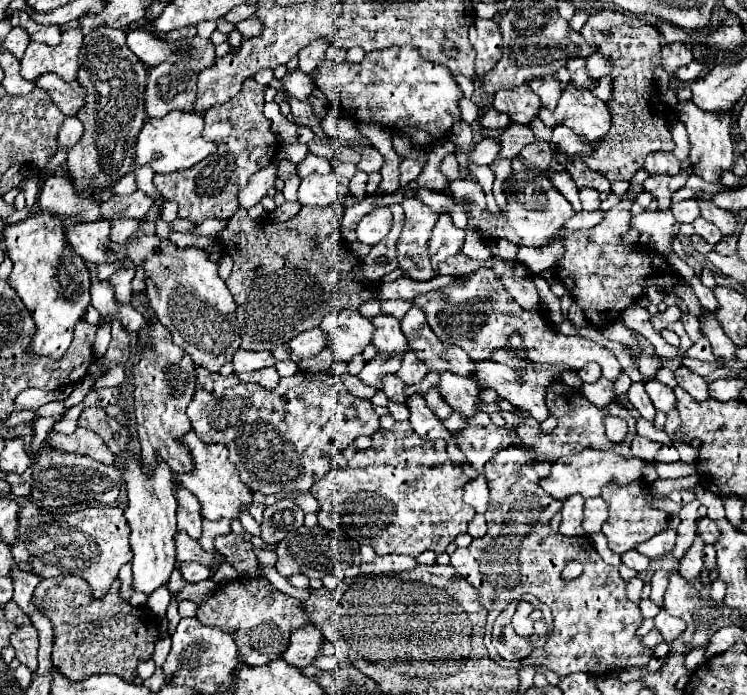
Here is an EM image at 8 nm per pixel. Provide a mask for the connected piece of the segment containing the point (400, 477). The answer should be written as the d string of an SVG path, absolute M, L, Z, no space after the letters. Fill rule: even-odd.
M397 422L393 430L379 430L373 436L373 446L369 450L357 450L353 458L335 458L331 470L313 484L311 494L319 502L319 524L327 530L343 530L359 544L371 546L377 554L407 554L417 558L425 550L445 552L445 548L459 536L467 532L467 524L473 520L473 506L461 500L463 486L469 476L453 464L445 452L445 440L423 440L419 438L411 424Z

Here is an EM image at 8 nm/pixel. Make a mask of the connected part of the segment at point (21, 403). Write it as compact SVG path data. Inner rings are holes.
M29 388L25 392L21 392L17 396L17 402L15 402L15 408L21 410L21 408L33 408L37 410L39 406L47 404L47 402L55 402L55 400L67 400L69 398L69 392L59 392L59 390L39 390L39 388Z

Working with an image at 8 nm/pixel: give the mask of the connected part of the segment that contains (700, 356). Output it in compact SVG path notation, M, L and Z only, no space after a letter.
M705 336L697 344L693 344L693 348L687 354L689 354L689 358L695 358L695 360L715 362L715 356L713 356L713 352L709 348L709 340L705 340Z

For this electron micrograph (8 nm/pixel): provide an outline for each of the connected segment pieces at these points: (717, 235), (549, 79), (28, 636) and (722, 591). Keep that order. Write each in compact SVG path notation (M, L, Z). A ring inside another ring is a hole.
M701 216L693 222L693 226L695 226L695 234L699 234L701 238L705 238L709 244L717 244L717 242L723 240L721 230L717 230L717 226L713 226L711 222L707 222L707 220L701 218Z
M539 76L529 80L529 88L539 94L545 108L553 108L561 96L561 82L555 76Z
M19 626L17 632L11 634L11 646L15 648L17 660L25 664L31 672L37 670L37 648L39 648L39 638L37 630L33 626Z
M720 580L714 581L711 585L711 593L709 600L712 605L721 605L722 600L726 594L726 586L724 582Z

